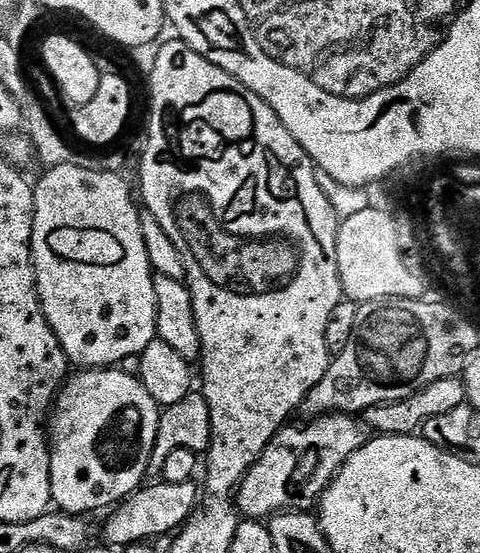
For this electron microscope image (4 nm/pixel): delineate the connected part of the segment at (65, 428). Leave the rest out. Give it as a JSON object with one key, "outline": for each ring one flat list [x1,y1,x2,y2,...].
{"outline":[[83,368,75,373,63,383,49,415,51,501,72,516,91,516,94,510,106,511,122,503,144,485,143,477,148,477,151,469,161,407,145,392,138,377,122,368]]}

